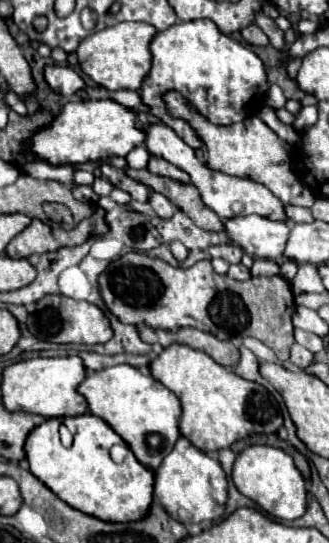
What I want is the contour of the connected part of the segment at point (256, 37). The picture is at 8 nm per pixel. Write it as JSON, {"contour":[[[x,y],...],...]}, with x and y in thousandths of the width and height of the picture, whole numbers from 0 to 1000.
{"contour":[[[775,42],[757,46],[757,50],[745,50],[745,53],[733,53],[733,64],[739,64],[739,72],[745,72],[751,79],[763,79],[763,83],[793,83],[793,87],[818,83],[818,68],[812,68]]]}

